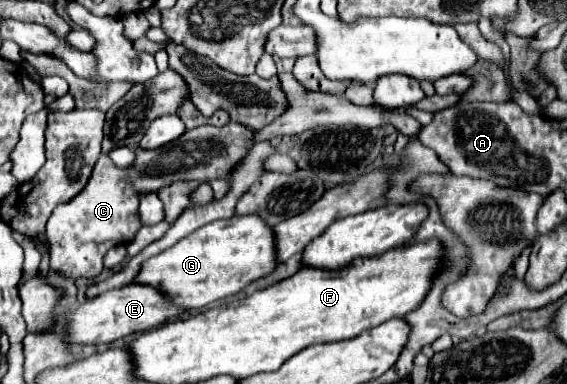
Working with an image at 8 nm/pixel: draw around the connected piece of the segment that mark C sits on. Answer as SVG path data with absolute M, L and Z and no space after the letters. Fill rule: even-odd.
M229 122L223 128L205 124L183 132L183 136L163 148L135 148L135 164L131 164L131 168L115 168L109 156L101 156L87 186L67 204L59 204L47 220L51 268L65 278L97 278L103 270L105 252L117 244L131 242L143 226L139 224L137 210L139 192L159 192L159 188L175 180L209 182L225 178L253 146L251 136L253 132L237 122Z

